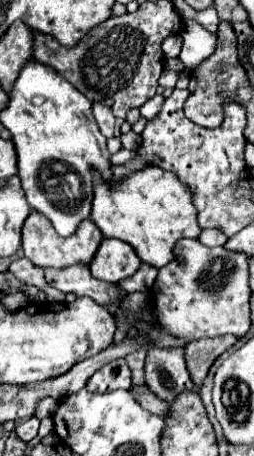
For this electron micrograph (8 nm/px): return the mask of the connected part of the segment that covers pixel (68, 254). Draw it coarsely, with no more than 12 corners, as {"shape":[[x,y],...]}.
{"shape":[[41,213],[23,225],[25,257],[41,269],[89,265],[103,241],[87,219],[59,237]]}

